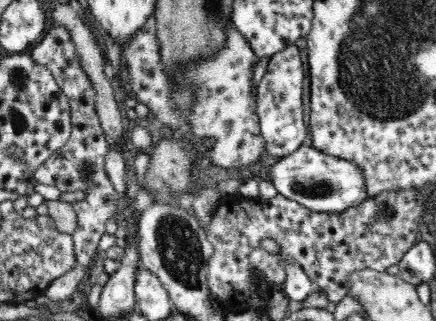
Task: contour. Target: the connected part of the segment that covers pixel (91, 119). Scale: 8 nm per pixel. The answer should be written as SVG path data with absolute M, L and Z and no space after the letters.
M62 26L49 29L44 34L41 43L36 45L30 54L32 63L41 65L50 71L54 84L60 88L68 100L71 109L71 134L67 143L58 149L33 173L34 181L44 185L56 185L63 193L68 191L84 191L87 195L78 203L74 202L76 209L76 227L73 231L74 248L76 248L76 267L58 279L52 280L46 289L45 296L50 301L60 301L64 304L73 302L78 298L78 289L82 286L84 276L87 275L92 257L96 253L98 242L106 233L106 222L116 213L117 195L104 172L104 157L110 147L110 141L102 129L100 118L95 107L95 91L92 81L80 67L80 59L74 52L74 44L70 40L72 35Z

